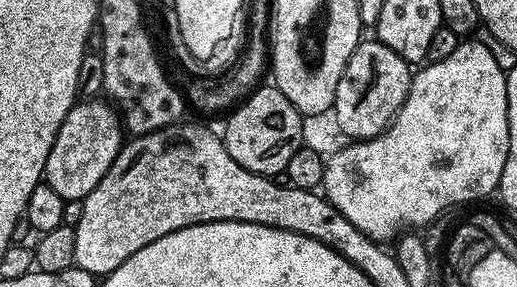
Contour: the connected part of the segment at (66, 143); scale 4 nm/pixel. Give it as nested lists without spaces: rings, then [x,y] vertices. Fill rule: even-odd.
[[[78,101],[67,112],[63,124],[59,124],[59,132],[55,136],[55,144],[51,144],[51,152],[47,156],[43,181],[51,188],[55,188],[55,192],[59,192],[59,196],[63,196],[65,201],[85,199],[91,192],[91,188],[95,188],[95,184],[99,184],[99,180],[103,180],[103,176],[107,176],[107,168],[111,168],[115,156],[121,151],[123,145],[121,134],[123,135],[121,115],[108,101]]]

